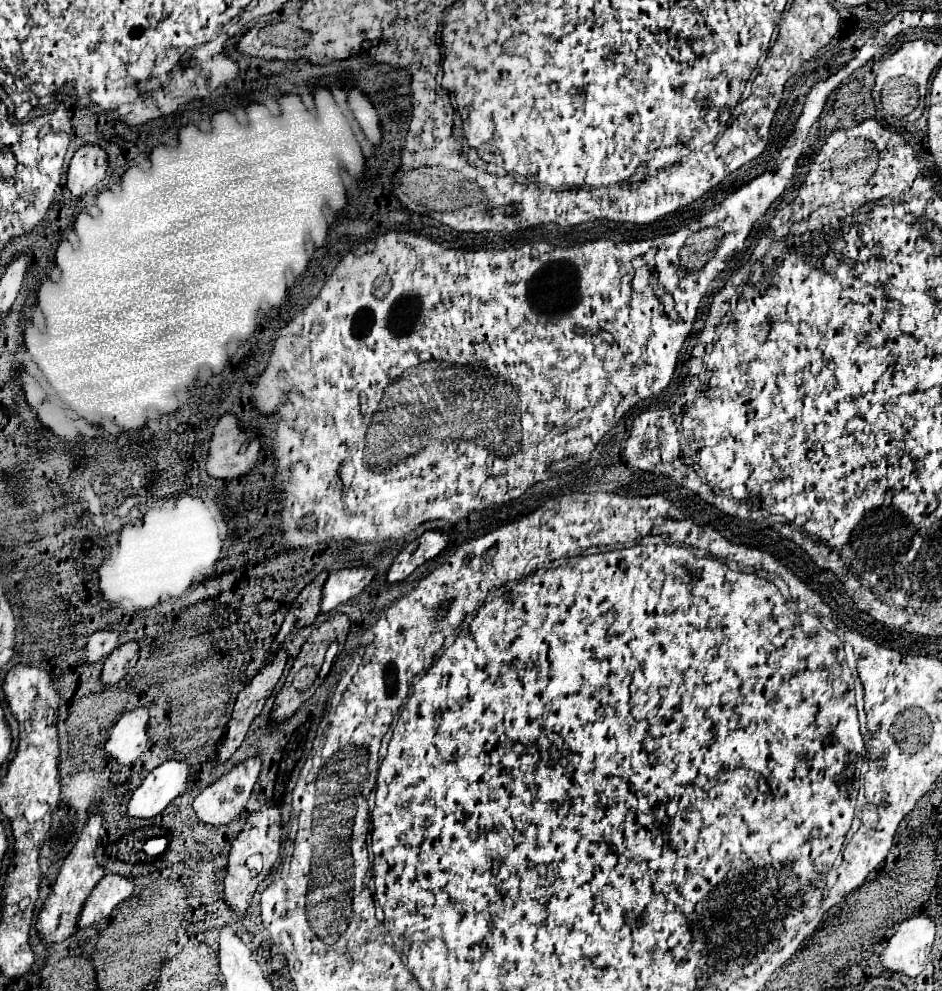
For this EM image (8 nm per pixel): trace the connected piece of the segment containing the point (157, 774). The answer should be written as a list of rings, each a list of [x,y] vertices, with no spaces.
[[[164,761],[162,765],[152,769],[142,785],[132,793],[128,801],[128,815],[134,819],[150,819],[162,813],[164,807],[186,789],[194,773],[196,769],[186,761]]]

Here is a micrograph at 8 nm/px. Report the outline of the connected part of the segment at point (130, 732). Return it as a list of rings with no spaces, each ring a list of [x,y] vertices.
[[[150,705],[124,713],[108,737],[108,755],[122,765],[130,765],[134,759],[138,759],[148,747],[148,719]]]

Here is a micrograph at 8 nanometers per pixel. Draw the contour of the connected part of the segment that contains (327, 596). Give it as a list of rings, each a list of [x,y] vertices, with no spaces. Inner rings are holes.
[[[354,565],[346,569],[334,571],[324,583],[324,599],[322,611],[330,611],[340,603],[356,597],[376,575],[376,567],[372,565]]]

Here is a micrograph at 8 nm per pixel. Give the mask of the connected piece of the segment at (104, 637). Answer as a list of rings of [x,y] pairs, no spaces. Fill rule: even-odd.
[[[94,631],[90,635],[90,641],[88,641],[88,647],[86,647],[86,655],[84,655],[84,661],[102,661],[106,659],[116,647],[120,645],[120,637],[118,637],[118,631]]]

